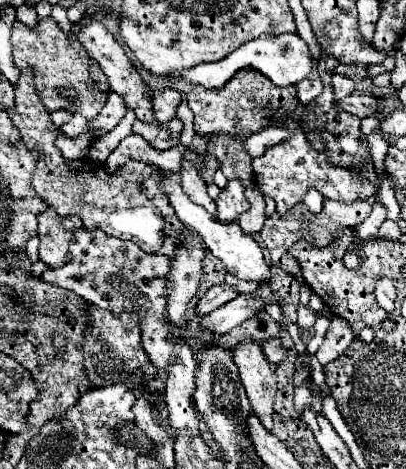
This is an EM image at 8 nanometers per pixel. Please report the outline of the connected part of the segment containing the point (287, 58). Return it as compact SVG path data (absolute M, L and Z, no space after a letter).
M283 33L283 35L261 35L245 45L241 45L237 51L229 53L225 59L217 61L217 63L207 63L207 65L199 65L199 67L191 67L189 71L177 71L171 73L171 77L183 77L189 79L195 85L203 85L207 89L215 89L225 85L239 69L243 67L251 67L257 69L259 73L263 73L265 77L269 77L275 85L285 87L285 85L295 85L297 81L309 77L311 73L311 57L309 57L309 47L307 43L297 35L297 33Z

